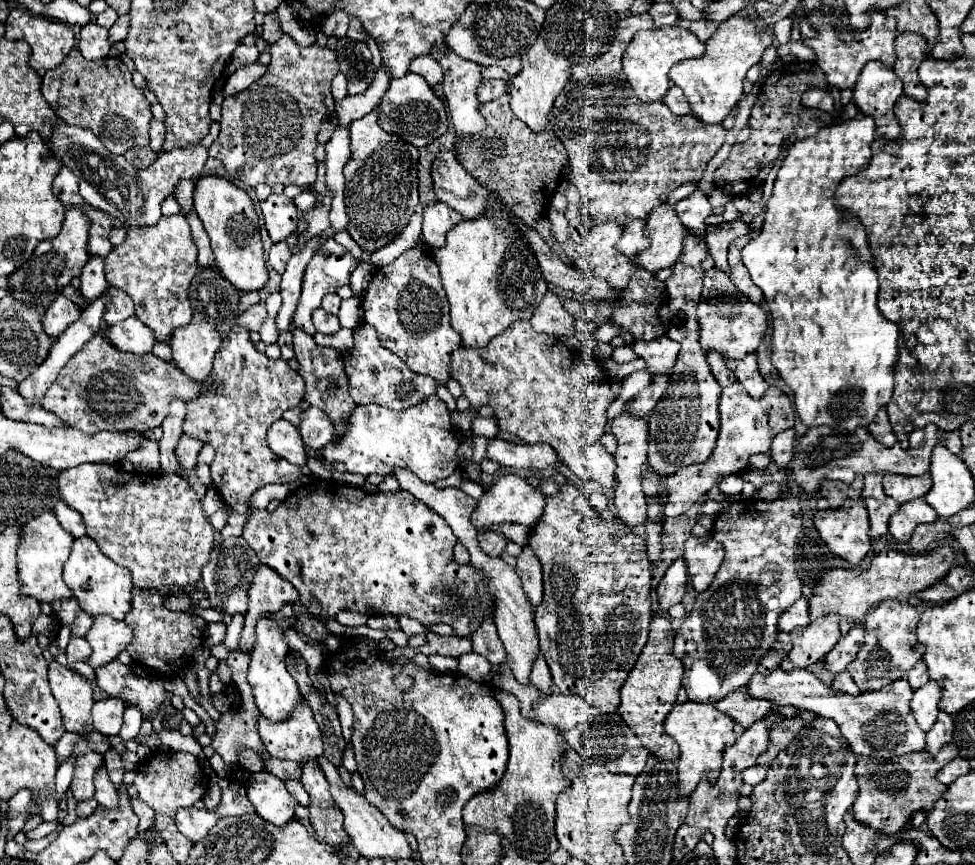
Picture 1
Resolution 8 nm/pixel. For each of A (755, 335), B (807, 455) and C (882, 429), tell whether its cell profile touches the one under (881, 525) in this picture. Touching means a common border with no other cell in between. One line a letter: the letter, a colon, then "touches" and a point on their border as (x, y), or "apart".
A: apart
B: apart
C: apart

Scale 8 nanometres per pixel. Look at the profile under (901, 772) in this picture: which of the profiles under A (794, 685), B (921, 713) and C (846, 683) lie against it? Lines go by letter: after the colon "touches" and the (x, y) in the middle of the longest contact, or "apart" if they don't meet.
A: touches (905, 753)
B: apart
C: apart

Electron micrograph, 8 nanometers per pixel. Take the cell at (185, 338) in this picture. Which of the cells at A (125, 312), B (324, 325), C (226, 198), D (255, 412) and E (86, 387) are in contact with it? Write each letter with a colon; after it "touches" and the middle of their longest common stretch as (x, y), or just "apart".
A: apart
B: apart
C: touches (229, 282)
D: touches (219, 348)
E: touches (185, 373)

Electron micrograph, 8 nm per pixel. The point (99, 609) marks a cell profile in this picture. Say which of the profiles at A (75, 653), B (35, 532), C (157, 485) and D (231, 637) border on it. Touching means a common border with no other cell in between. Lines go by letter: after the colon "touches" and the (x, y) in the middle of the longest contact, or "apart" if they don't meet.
A: apart
B: touches (62, 569)
C: touches (112, 559)
D: apart

